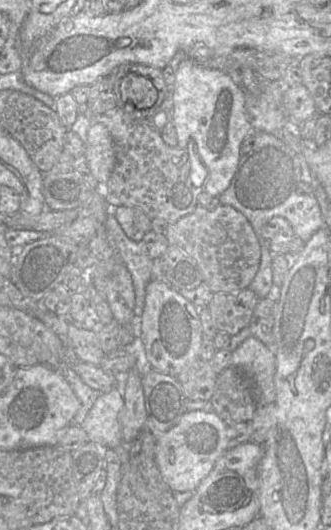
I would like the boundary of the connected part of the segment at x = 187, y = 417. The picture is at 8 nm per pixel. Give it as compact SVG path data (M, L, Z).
M185 411L176 425L156 440L155 461L172 492L194 491L231 446L231 427L215 411Z

